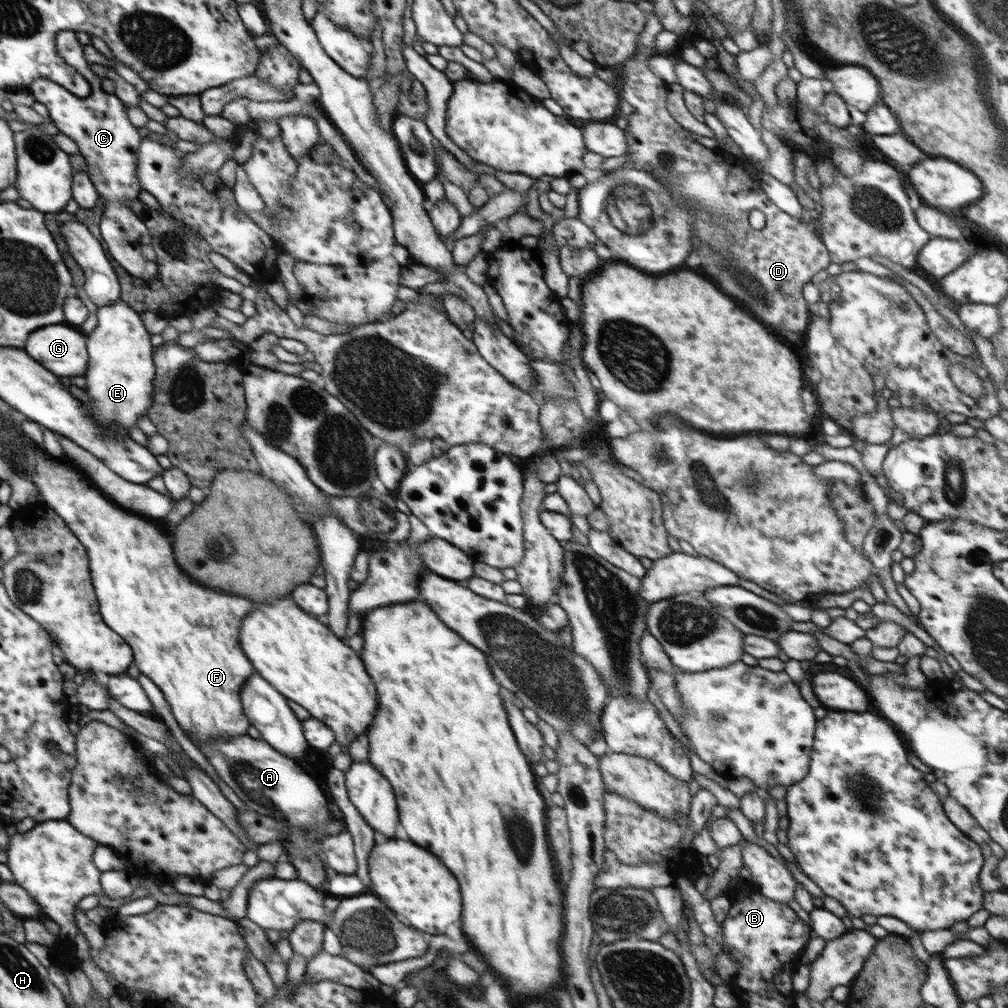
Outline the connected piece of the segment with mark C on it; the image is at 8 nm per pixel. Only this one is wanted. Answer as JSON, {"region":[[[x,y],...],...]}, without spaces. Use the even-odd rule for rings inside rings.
{"region":[[[61,31],[55,36],[55,45],[63,64],[69,65],[75,77],[88,84],[91,93],[85,98],[76,97],[67,88],[58,83],[37,81],[29,86],[35,102],[44,104],[58,132],[70,137],[78,145],[79,151],[88,164],[88,174],[100,197],[107,201],[99,223],[100,232],[112,258],[126,268],[132,276],[142,280],[152,280],[158,274],[158,263],[155,250],[152,248],[152,237],[149,228],[130,209],[128,201],[139,198],[141,191],[136,171],[139,157],[139,146],[142,138],[139,128],[128,121],[125,105],[115,95],[102,89],[102,78],[90,68],[84,58],[84,45],[78,41],[76,32]]]}

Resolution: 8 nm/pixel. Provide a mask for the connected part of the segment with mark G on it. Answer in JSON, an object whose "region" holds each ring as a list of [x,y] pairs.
{"region":[[[62,324],[30,334],[24,350],[56,376],[82,376],[88,366],[86,335]]]}

